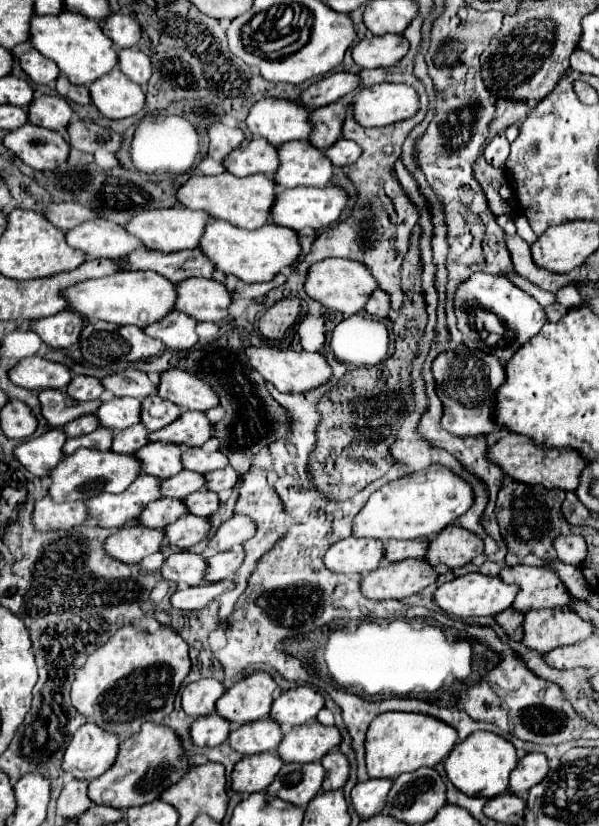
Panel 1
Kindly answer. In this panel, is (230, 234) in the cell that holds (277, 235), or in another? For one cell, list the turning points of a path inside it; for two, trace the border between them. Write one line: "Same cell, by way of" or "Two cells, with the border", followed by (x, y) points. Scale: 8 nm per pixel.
Same cell, by way of (254, 238)

